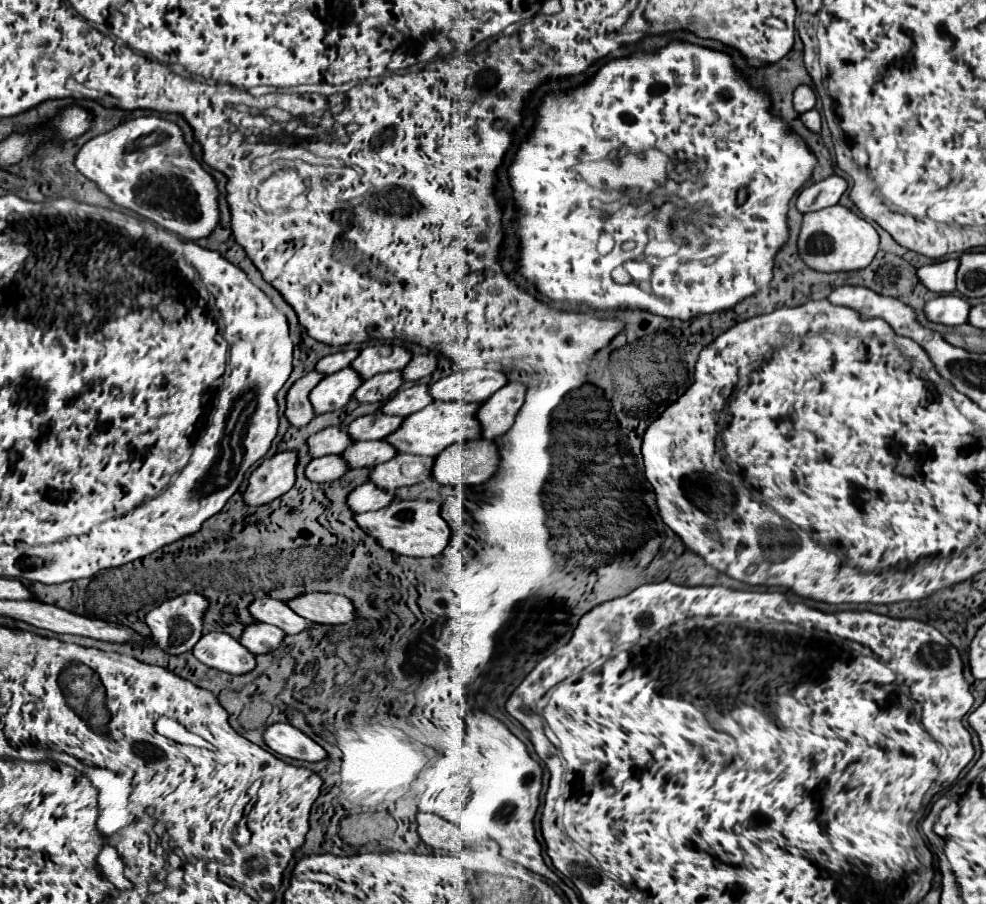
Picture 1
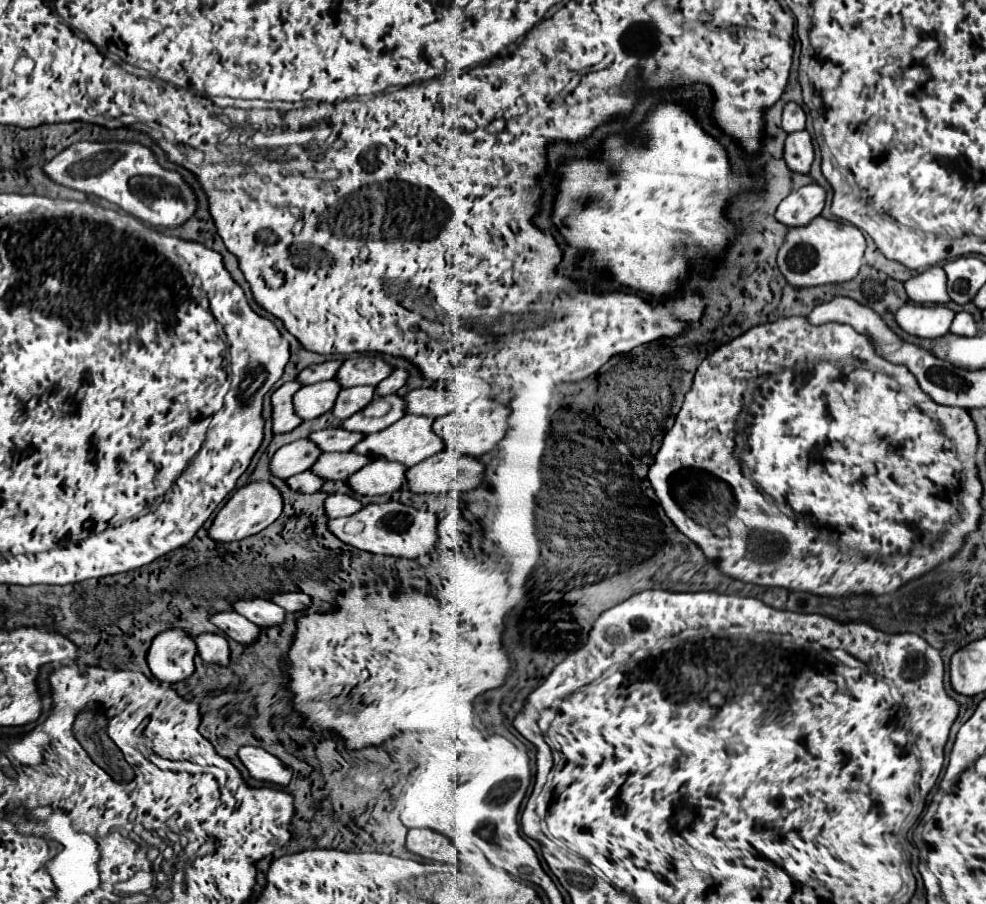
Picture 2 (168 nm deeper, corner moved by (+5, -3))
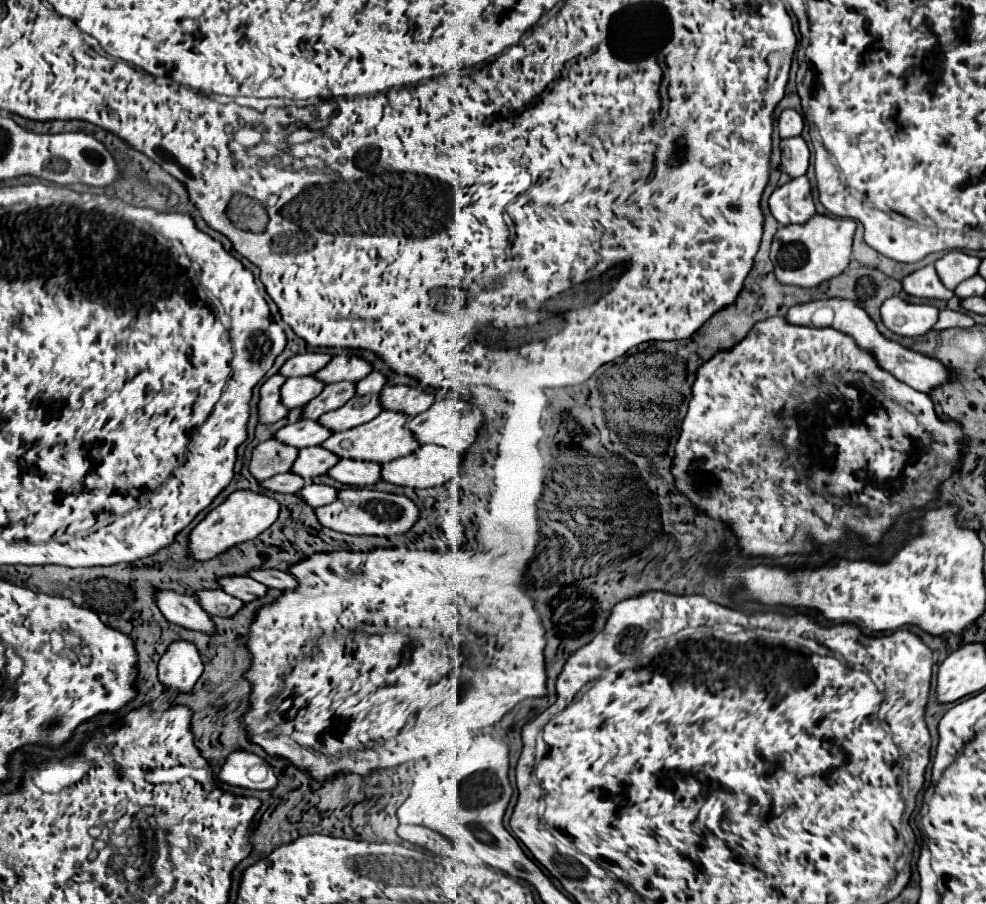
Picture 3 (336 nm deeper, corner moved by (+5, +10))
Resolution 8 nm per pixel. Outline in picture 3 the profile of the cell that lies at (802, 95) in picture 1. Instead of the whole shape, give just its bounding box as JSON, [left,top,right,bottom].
[777,108,803,138]

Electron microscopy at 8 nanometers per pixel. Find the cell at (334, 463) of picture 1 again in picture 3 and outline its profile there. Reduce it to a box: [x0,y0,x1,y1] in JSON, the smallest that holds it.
[263,472,309,494]

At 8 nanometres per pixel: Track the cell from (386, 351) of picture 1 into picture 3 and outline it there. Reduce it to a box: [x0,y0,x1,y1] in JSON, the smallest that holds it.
[315,354,373,384]

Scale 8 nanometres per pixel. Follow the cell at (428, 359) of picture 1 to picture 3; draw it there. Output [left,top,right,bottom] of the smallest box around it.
[357,370,387,396]

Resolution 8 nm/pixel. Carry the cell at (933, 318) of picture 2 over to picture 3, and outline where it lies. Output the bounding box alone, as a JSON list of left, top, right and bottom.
[881,296,939,336]

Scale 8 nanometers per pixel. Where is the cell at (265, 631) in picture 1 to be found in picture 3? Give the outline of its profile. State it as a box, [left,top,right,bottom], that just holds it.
[199,590,243,616]

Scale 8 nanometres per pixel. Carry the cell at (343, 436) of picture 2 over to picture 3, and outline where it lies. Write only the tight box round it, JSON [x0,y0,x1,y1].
[275,418,333,448]

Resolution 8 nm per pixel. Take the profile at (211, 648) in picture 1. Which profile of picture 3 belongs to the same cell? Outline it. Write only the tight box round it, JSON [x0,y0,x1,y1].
[155,592,217,636]

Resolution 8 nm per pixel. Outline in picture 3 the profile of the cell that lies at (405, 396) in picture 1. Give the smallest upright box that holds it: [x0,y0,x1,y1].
[319,394,383,432]

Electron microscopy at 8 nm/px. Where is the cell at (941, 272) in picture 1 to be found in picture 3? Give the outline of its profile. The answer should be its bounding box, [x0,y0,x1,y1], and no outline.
[903,264,953,300]

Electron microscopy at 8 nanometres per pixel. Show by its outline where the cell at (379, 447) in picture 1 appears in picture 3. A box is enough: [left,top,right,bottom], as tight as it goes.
[295,446,339,478]

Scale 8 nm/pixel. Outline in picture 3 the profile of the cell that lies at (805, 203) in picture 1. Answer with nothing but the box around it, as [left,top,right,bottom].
[769,176,815,226]

